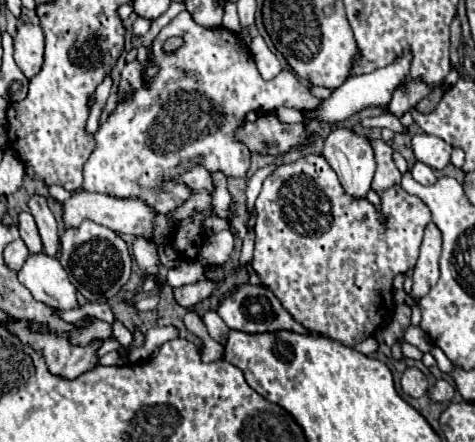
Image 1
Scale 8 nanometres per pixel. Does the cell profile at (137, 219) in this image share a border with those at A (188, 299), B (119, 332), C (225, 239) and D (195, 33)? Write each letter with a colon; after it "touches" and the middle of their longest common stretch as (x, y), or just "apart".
A: apart
B: apart
C: apart
D: touches (121, 198)

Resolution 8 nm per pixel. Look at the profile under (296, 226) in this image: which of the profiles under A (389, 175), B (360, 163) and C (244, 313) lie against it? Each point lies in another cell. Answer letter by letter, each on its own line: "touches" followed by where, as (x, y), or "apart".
A: touches (390, 187)
B: touches (339, 180)
C: touches (287, 310)

